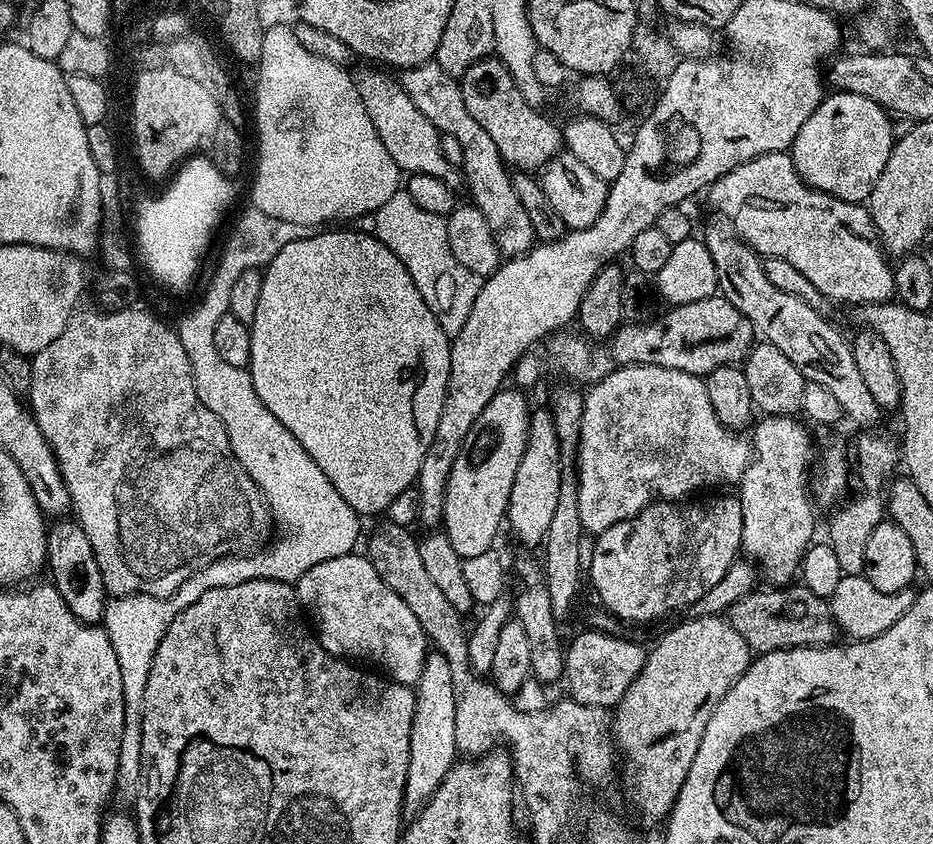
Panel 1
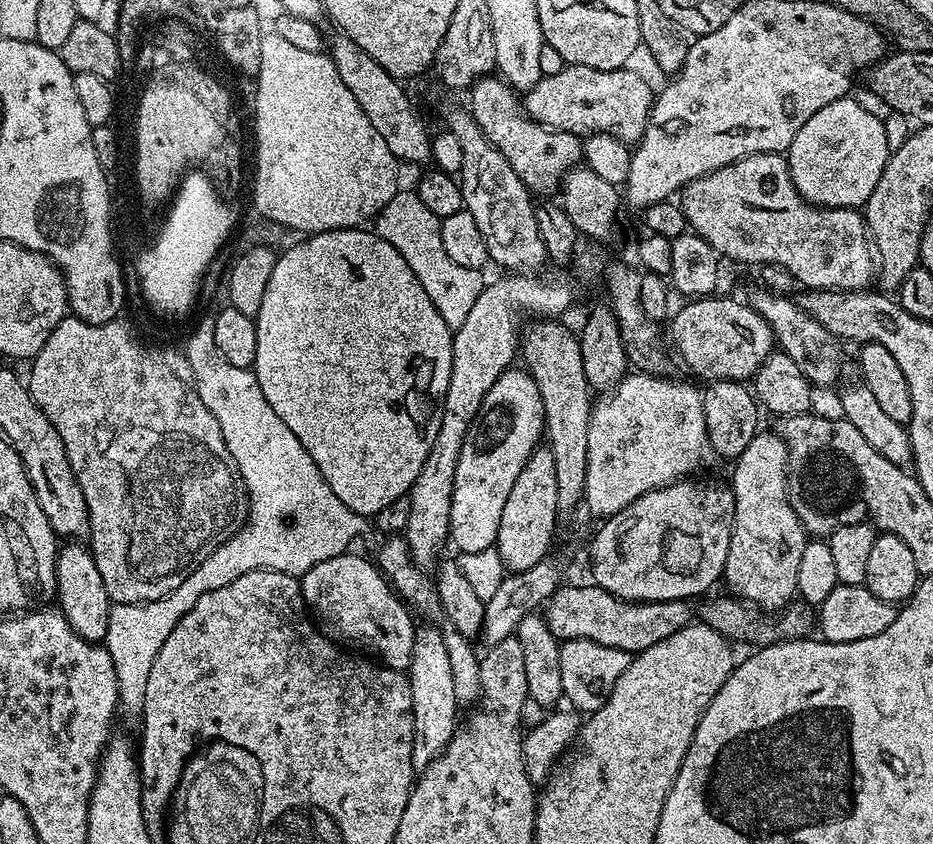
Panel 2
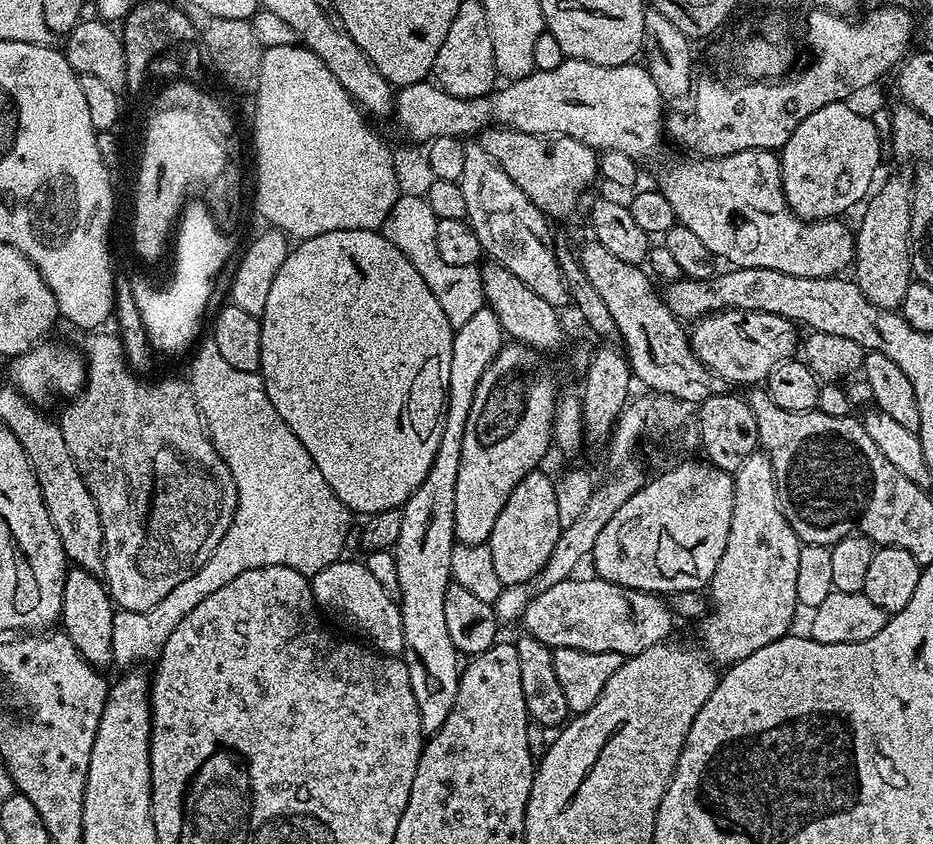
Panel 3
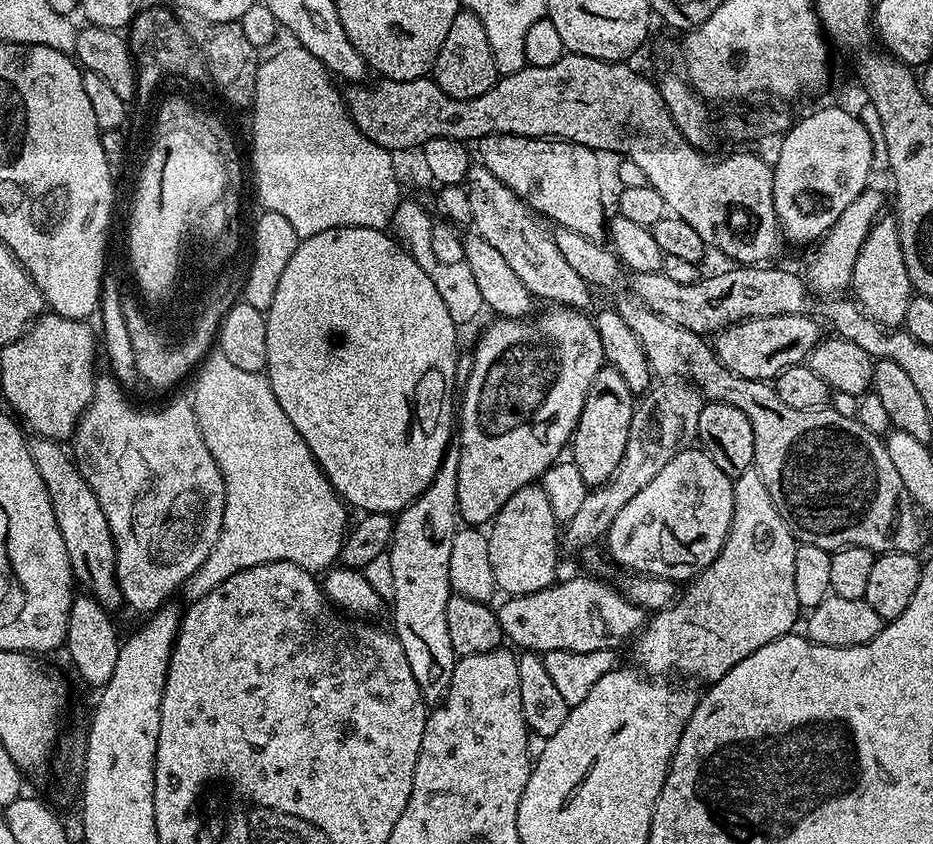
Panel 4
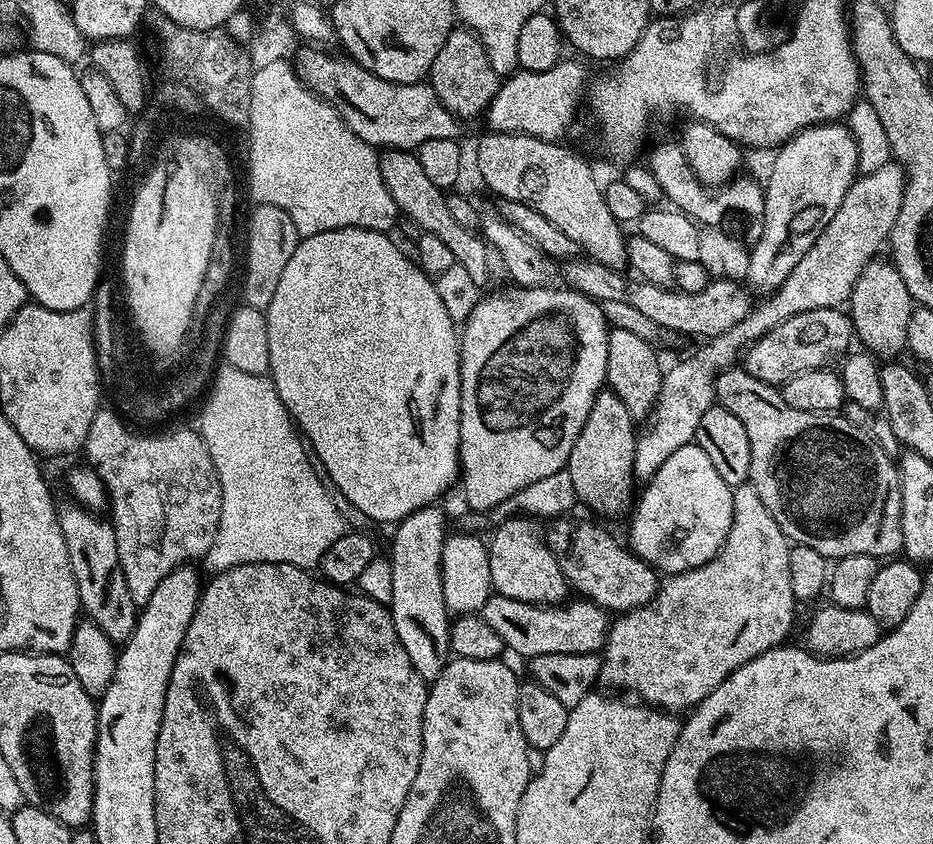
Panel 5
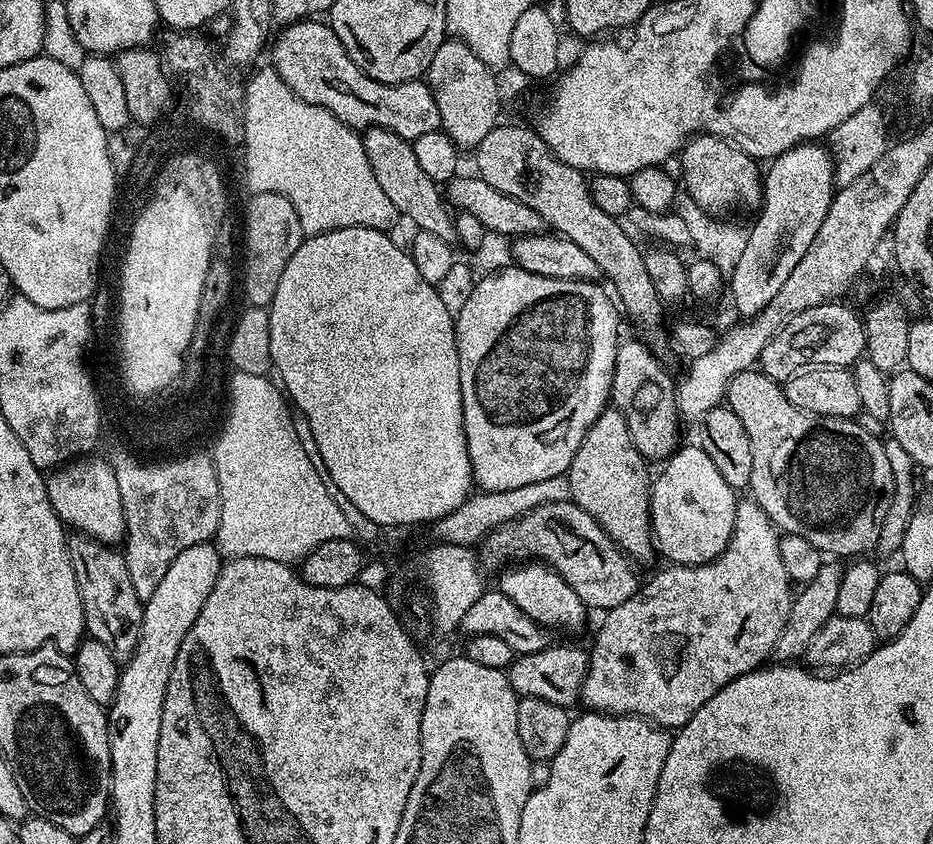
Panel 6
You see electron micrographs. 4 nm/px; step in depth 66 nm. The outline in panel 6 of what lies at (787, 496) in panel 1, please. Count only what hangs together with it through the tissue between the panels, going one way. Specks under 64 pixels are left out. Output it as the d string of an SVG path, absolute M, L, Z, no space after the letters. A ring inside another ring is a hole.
M751 498L741 499L736 505L736 517L734 518L734 530L726 550L716 560L708 564L678 564L675 566L664 566L660 573L652 581L645 583L640 591L634 594L622 606L614 606L607 609L604 621L596 632L596 641L590 644L590 655L588 657L588 673L582 682L580 700L585 709L594 712L606 712L610 716L640 716L643 720L650 720L653 724L659 724L665 730L679 730L718 690L725 688L734 678L738 678L747 672L753 672L761 667L775 653L776 643L782 634L782 630L788 621L788 615L792 609L794 599L794 588L788 579L788 571L782 562L780 553L780 536L772 519Z

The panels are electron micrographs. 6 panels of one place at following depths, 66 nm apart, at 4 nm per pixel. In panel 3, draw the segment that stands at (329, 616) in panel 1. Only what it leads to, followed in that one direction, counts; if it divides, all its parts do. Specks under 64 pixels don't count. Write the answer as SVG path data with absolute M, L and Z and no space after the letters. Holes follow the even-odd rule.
M341 558L333 562L330 566L326 566L322 570L318 570L318 574L310 577L312 586L312 599L325 613L333 612L340 620L345 620L352 628L357 628L363 639L367 641L371 647L377 652L382 652L386 656L400 656L404 651L404 635L402 634L402 614L400 613L400 605L390 593L384 589L384 584L367 568L364 564L359 564L356 560L347 560Z

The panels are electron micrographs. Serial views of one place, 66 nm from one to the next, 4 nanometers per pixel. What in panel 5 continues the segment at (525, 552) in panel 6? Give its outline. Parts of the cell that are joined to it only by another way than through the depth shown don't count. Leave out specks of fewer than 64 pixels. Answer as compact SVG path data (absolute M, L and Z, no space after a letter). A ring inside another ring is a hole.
M556 518L552 524L546 528L546 543L549 550L556 556L558 566L562 574L568 579L569 585L576 588L581 597L586 600L593 600L599 608L607 610L612 614L623 614L633 612L635 608L646 606L656 596L656 591L660 589L662 583L657 569L651 564L640 559L635 552L629 550L623 543L619 544L610 533L604 528L599 528L596 524L575 524L572 518Z

